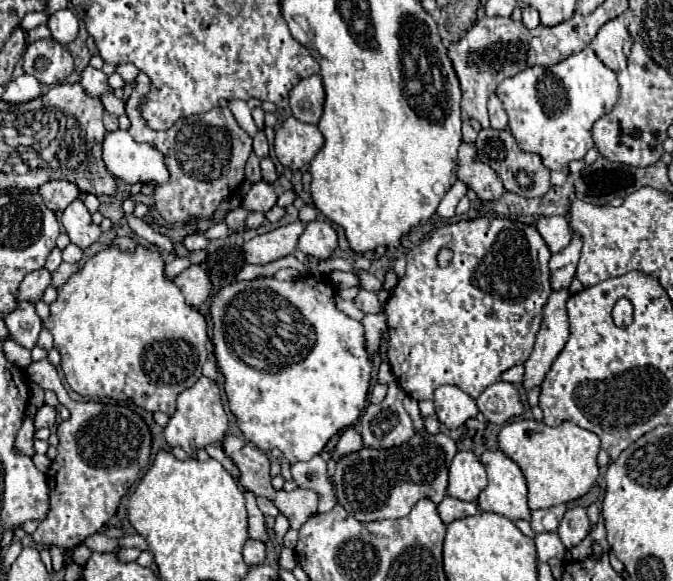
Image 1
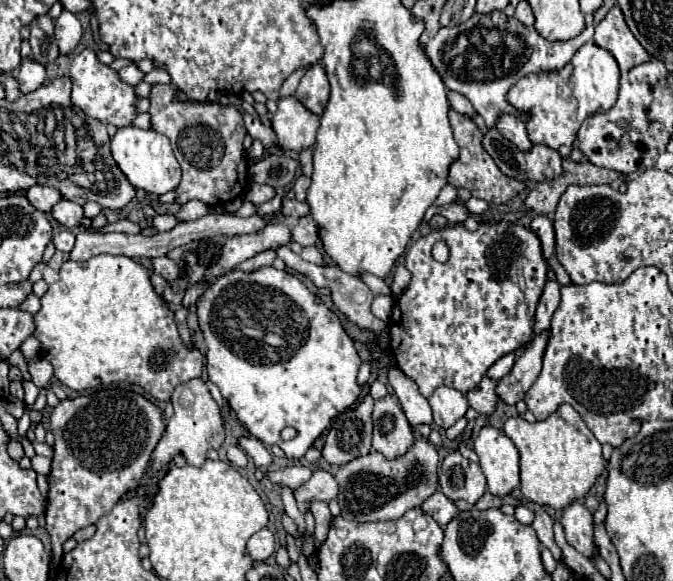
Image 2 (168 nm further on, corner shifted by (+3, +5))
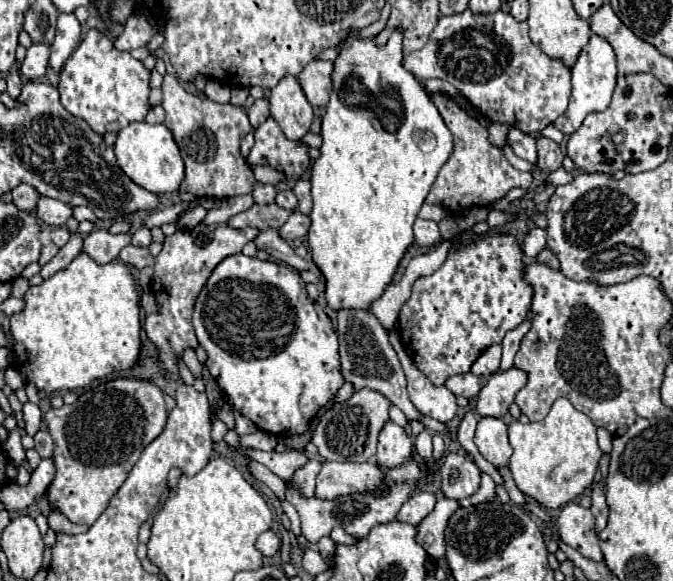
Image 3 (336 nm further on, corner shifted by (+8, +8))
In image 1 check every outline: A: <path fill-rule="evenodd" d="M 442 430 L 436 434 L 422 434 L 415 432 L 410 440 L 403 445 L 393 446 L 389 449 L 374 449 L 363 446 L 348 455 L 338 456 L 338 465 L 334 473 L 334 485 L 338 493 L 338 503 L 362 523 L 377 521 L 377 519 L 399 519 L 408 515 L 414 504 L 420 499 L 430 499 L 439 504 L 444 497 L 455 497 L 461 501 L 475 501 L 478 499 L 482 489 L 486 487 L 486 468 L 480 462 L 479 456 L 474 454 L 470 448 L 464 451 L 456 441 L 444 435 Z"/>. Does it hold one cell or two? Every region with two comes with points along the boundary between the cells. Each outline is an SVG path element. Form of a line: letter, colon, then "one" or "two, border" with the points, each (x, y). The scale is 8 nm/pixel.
A: two, border (460, 447), (449, 462), (447, 495)

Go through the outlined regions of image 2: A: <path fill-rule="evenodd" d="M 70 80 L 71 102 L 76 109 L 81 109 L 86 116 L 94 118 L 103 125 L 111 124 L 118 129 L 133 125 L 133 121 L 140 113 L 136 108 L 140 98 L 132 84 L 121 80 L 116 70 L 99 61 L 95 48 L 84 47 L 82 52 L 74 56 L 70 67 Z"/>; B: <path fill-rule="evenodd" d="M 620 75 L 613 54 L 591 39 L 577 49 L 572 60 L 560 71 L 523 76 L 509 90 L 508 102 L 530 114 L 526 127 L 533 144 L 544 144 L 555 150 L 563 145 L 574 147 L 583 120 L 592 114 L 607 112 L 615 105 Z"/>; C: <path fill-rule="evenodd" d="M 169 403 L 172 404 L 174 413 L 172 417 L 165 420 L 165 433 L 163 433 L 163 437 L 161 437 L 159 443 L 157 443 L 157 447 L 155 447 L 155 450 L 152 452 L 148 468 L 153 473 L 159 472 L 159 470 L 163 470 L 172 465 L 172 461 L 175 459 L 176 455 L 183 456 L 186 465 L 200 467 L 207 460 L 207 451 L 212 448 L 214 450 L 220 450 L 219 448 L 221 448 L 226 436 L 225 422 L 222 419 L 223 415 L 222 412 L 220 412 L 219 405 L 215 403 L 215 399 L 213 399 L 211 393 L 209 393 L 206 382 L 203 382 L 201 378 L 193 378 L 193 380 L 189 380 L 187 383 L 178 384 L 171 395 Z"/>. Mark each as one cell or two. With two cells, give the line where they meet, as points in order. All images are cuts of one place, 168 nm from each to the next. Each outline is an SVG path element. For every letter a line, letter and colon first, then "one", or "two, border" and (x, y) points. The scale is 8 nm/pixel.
A: one
B: one
C: one

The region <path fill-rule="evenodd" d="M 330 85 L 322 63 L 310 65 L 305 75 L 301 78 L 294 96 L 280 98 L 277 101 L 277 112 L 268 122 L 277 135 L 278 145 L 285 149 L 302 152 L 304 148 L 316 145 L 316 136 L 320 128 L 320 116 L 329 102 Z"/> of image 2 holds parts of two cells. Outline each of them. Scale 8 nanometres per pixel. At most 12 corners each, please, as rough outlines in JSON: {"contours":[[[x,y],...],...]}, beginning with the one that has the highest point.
{"contours":[[[321,62],[310,65],[294,95],[323,115],[330,85]],[[295,95],[280,98],[268,124],[280,147],[316,145],[320,117]]]}

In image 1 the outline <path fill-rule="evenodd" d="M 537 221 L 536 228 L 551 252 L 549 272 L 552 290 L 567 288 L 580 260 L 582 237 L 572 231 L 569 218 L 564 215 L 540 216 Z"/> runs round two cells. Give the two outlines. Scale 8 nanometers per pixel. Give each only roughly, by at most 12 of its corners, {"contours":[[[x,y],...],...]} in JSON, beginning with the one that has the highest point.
{"contours":[[[564,215],[540,216],[536,228],[551,254],[574,234]],[[582,237],[551,254],[552,290],[570,286],[580,260]]]}

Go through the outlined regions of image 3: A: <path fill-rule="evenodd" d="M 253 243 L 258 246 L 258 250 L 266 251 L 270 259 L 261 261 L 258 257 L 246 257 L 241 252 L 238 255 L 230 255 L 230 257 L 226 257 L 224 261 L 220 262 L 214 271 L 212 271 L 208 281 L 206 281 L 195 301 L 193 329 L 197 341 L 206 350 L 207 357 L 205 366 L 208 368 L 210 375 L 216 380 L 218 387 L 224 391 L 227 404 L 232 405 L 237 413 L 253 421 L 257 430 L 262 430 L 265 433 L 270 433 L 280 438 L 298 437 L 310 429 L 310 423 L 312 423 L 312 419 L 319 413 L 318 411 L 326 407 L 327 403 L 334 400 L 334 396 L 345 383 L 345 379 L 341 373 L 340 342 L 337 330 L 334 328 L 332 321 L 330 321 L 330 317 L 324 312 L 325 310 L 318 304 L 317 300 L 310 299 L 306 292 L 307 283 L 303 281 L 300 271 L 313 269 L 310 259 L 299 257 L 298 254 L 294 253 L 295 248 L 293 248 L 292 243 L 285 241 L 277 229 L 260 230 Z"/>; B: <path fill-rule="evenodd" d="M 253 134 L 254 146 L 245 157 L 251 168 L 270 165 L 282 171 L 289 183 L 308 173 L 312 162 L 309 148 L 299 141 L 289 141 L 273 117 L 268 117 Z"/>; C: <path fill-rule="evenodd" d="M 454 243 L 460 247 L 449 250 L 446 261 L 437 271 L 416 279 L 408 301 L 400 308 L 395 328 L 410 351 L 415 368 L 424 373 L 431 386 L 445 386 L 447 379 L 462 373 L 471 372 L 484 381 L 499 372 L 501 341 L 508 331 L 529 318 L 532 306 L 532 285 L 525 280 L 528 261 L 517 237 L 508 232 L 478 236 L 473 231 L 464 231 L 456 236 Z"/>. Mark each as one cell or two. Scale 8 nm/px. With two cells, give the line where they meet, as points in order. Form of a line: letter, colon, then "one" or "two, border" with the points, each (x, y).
A: two, border (270, 259), (280, 261), (299, 272)
B: one
C: two, border (500, 344), (488, 346), (475, 359), (469, 369), (470, 371)

